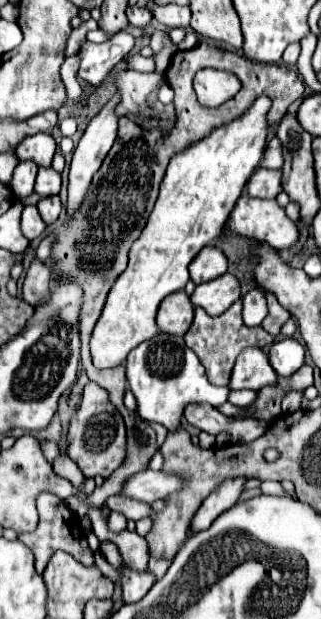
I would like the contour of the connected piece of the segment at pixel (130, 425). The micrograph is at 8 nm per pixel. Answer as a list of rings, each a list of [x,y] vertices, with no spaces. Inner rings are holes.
[[[201,41],[197,47],[193,47],[189,51],[179,51],[173,57],[169,69],[165,71],[165,79],[174,91],[175,125],[167,131],[163,131],[163,129],[151,129],[149,131],[149,129],[139,127],[137,123],[133,123],[127,117],[119,119],[117,141],[111,147],[109,155],[105,157],[101,169],[95,173],[91,189],[87,191],[87,197],[83,201],[83,209],[79,209],[79,217],[75,217],[75,221],[71,221],[71,225],[61,229],[61,233],[57,235],[57,241],[53,243],[53,251],[51,251],[51,259],[53,261],[59,259],[63,269],[67,269],[67,273],[71,273],[71,277],[73,275],[79,277],[79,285],[83,285],[83,291],[85,291],[83,313],[79,315],[79,319],[81,319],[81,363],[87,371],[87,377],[109,391],[111,403],[119,409],[119,413],[125,419],[125,427],[127,427],[127,457],[125,457],[123,465],[109,479],[105,479],[103,487],[97,487],[89,495],[87,503],[81,503],[77,497],[67,499],[67,505],[79,517],[85,517],[85,511],[87,511],[89,505],[99,507],[99,505],[105,503],[105,499],[109,495],[121,493],[125,481],[131,475],[145,471],[149,461],[151,461],[151,455],[155,455],[161,447],[161,443],[159,443],[161,441],[161,425],[159,425],[159,437],[157,437],[151,423],[149,423],[149,427],[139,427],[139,421],[135,421],[137,419],[135,411],[129,411],[123,405],[123,393],[125,393],[125,385],[127,385],[125,367],[103,369],[103,371],[95,369],[93,363],[91,363],[91,355],[89,355],[89,337],[91,337],[91,331],[95,327],[95,321],[101,315],[101,309],[105,305],[105,297],[107,297],[111,285],[115,283],[119,273],[123,273],[125,267],[127,267],[127,253],[129,253],[131,243],[141,235],[141,229],[147,223],[145,219],[151,215],[153,203],[157,199],[159,183],[165,175],[169,159],[175,153],[179,153],[181,149],[185,149],[187,143],[193,143],[193,141],[207,137],[213,127],[219,127],[219,125],[229,123],[235,117],[239,117],[259,95],[271,97],[273,105],[271,105],[271,111],[269,111],[269,123],[275,125],[283,119],[283,115],[287,113],[287,107],[295,99],[303,97],[303,91],[305,91],[305,83],[303,83],[303,79],[297,71],[293,71],[285,65],[255,63],[255,61],[249,61],[247,57],[239,57],[231,51],[213,49],[205,41]],[[223,65],[233,65],[233,73],[239,77],[239,81],[243,81],[241,93],[237,93],[233,99],[229,99],[225,105],[221,105],[217,109],[205,109],[195,99],[193,77],[199,69],[205,69],[205,67],[223,69]]]

